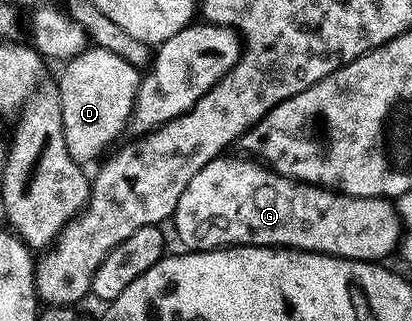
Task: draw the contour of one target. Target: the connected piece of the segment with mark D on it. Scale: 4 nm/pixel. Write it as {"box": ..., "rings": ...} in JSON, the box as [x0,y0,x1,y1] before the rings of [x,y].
{"box":[59,46,142,165],"rings":[[[90,46],[75,58],[64,61],[59,79],[59,91],[61,93],[61,109],[63,110],[63,138],[67,142],[67,154],[77,164],[88,165],[88,160],[93,160],[108,144],[113,143],[129,126],[129,119],[135,106],[137,91],[141,85],[142,73],[127,58],[121,58],[119,54],[113,54],[111,50],[103,50],[96,46]]]}

